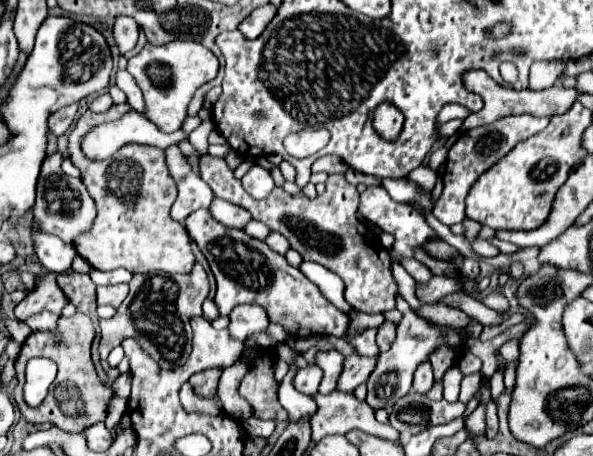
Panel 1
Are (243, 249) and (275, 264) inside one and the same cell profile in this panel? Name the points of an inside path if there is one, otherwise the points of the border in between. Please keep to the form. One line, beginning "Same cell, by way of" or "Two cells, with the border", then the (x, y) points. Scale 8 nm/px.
Same cell, by way of (258, 258)

